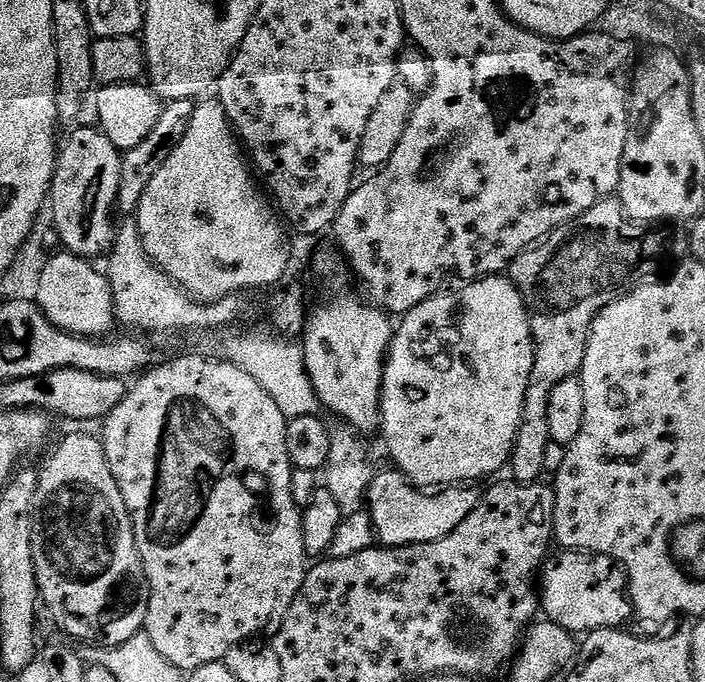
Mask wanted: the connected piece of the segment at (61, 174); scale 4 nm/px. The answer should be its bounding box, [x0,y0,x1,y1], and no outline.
[50,127,122,258]

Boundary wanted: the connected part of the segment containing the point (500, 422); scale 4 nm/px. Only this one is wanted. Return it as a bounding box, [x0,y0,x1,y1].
[379,274,536,490]

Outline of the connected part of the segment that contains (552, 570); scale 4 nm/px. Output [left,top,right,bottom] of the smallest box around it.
[538,550,634,634]

